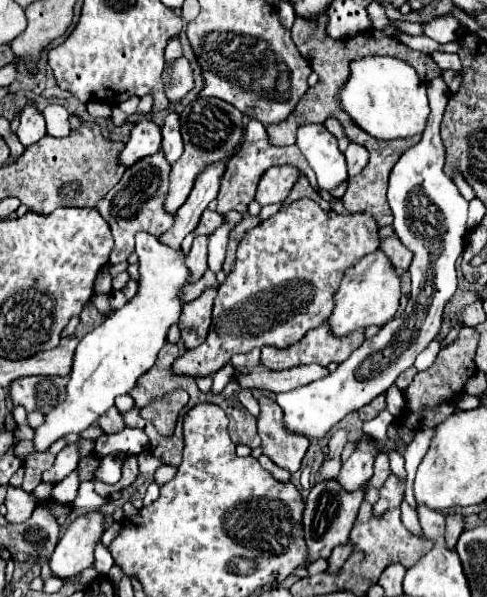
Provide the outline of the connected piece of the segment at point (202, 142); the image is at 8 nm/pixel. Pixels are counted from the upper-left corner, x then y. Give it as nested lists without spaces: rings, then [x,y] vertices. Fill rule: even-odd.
[[[196,98],[180,112],[180,132],[184,140],[184,154],[170,170],[170,188],[164,200],[164,212],[168,214],[174,214],[178,206],[182,206],[182,200],[190,194],[190,186],[194,186],[194,174],[198,174],[206,162],[222,160],[230,154],[230,150],[234,150],[234,146],[238,146],[242,140],[242,112],[218,98]]]

